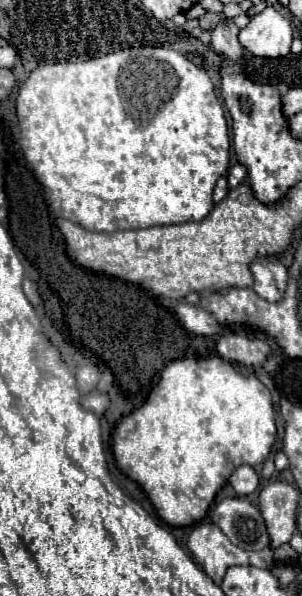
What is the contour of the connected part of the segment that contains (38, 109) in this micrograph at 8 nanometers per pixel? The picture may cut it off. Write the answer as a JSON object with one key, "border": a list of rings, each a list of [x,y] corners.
{"border":[[[136,47],[136,49],[110,53],[106,57],[88,59],[88,61],[76,61],[76,63],[66,61],[66,63],[42,65],[30,73],[28,81],[18,91],[16,117],[20,125],[22,153],[26,157],[26,163],[32,167],[36,179],[44,187],[44,197],[46,197],[48,207],[58,217],[68,219],[74,225],[88,231],[112,233],[112,231],[122,231],[122,229],[144,229],[144,227],[154,227],[154,225],[200,221],[214,207],[212,189],[216,185],[216,179],[224,175],[228,169],[228,159],[230,159],[228,127],[226,127],[222,103],[214,93],[210,77],[206,75],[202,67],[188,61],[182,53],[174,49],[166,49],[166,47]]]}

